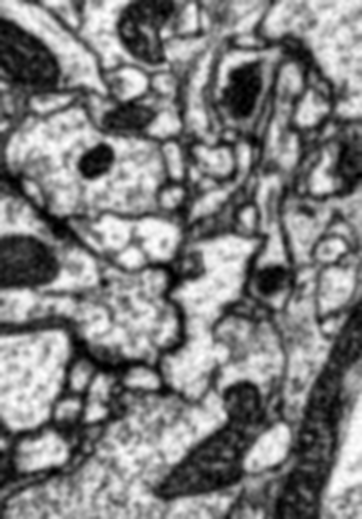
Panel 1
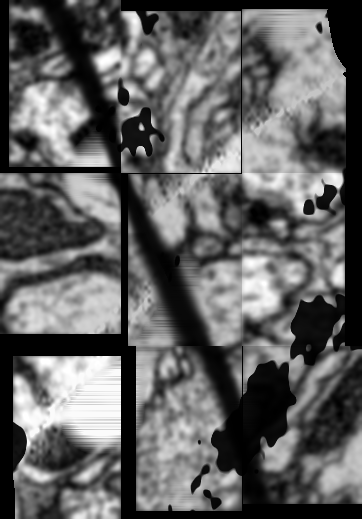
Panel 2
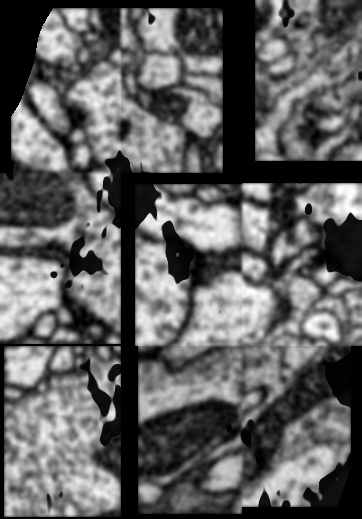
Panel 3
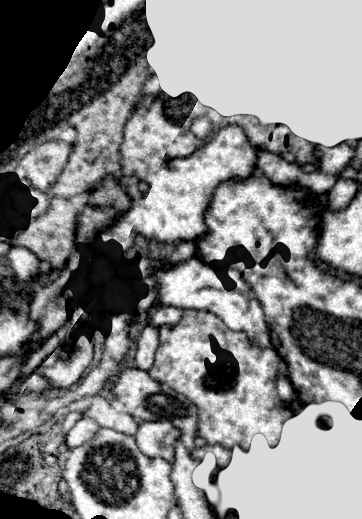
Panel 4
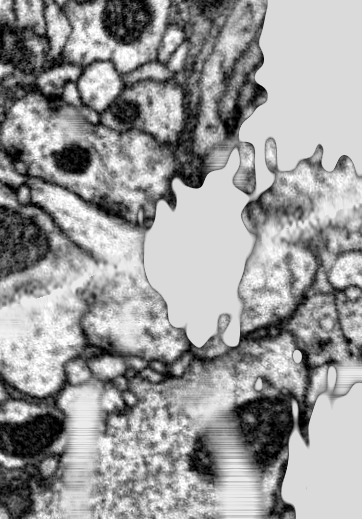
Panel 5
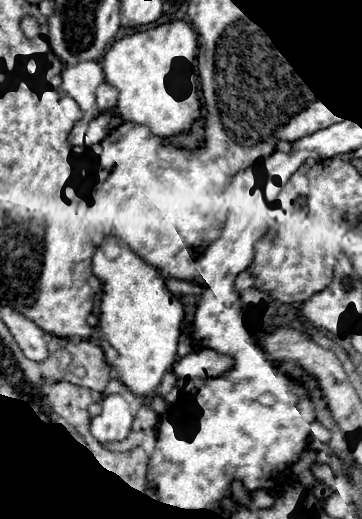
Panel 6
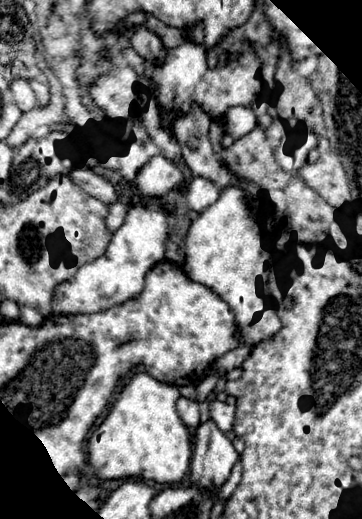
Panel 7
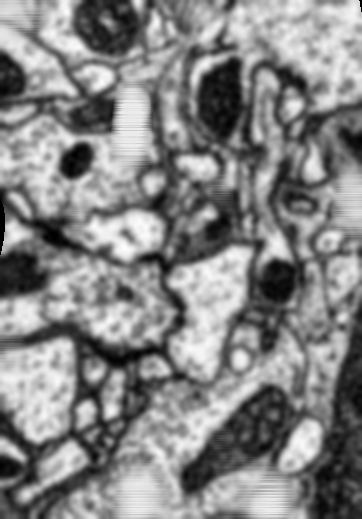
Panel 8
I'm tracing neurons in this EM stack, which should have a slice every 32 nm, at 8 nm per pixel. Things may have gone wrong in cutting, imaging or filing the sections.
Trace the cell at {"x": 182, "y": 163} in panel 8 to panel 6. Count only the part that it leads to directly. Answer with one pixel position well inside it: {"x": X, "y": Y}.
{"x": 207, "y": 362}

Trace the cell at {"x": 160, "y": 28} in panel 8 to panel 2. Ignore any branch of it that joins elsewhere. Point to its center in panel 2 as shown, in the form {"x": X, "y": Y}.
{"x": 147, "y": 58}

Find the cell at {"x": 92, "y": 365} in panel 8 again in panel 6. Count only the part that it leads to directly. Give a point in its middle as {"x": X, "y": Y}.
{"x": 106, "y": 99}

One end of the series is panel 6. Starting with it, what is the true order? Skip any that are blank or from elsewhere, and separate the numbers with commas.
6, 5, 2, 3, 7, 4, 1, 8

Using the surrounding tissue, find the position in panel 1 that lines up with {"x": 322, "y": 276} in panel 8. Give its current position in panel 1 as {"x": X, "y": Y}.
{"x": 313, "y": 283}

